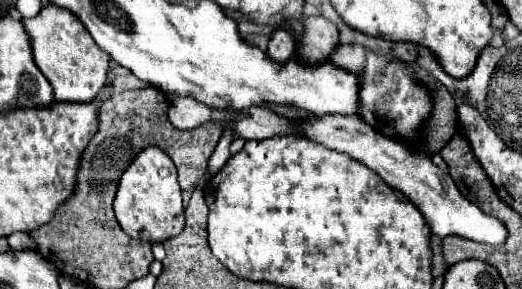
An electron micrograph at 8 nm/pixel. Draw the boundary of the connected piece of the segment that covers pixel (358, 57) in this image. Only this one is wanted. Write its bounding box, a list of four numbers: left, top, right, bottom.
[331,45,365,75]

